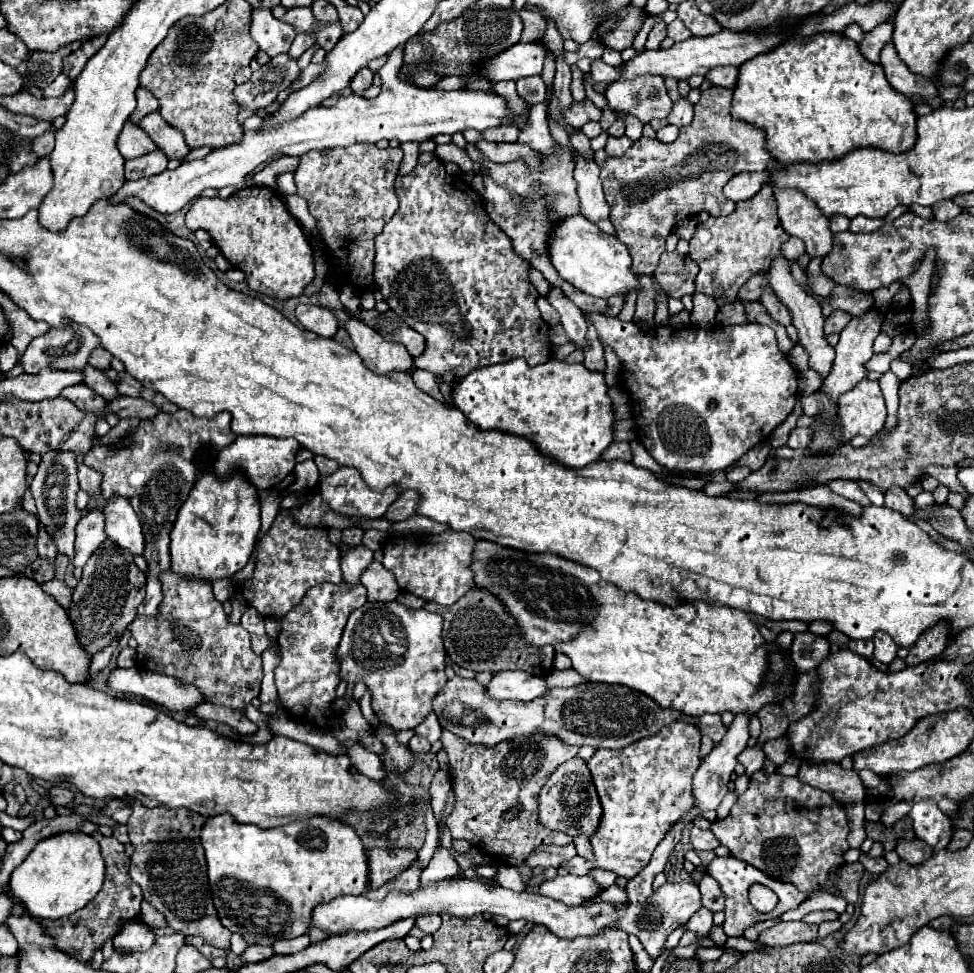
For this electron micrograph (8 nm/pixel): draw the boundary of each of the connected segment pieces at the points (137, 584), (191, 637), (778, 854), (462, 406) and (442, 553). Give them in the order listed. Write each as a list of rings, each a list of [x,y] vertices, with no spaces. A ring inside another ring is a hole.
[[[106,540],[102,548],[90,556],[68,608],[78,640],[88,654],[96,654],[98,650],[106,648],[128,628],[128,624],[136,618],[136,608],[144,600],[144,586],[146,576],[138,570],[134,558],[118,548],[112,540]]]
[[[166,570],[160,576],[160,582],[164,592],[160,614],[156,618],[136,618],[130,624],[130,632],[138,642],[136,664],[150,672],[168,674],[186,684],[198,686],[200,692],[206,696],[206,702],[210,704],[244,710],[246,704],[258,698],[262,682],[262,660],[250,648],[250,634],[240,624],[230,622],[230,618],[222,610],[222,604],[214,598],[210,582],[188,582],[188,578],[176,578],[172,570]]]
[[[758,770],[756,774],[752,774],[752,780],[750,780],[750,788],[748,788],[748,790],[746,790],[746,792],[744,792],[744,794],[742,794],[740,798],[738,798],[738,804],[736,804],[736,808],[734,808],[734,812],[732,812],[732,814],[730,814],[730,816],[728,816],[726,820],[716,820],[716,822],[712,822],[712,826],[710,826],[710,830],[712,830],[712,832],[714,832],[714,836],[716,836],[718,840],[720,840],[720,844],[722,844],[722,846],[726,846],[726,848],[728,848],[728,850],[732,852],[732,856],[734,856],[734,858],[738,858],[738,860],[744,860],[744,862],[748,862],[748,864],[752,864],[754,868],[758,868],[758,870],[762,870],[762,872],[764,872],[764,874],[768,874],[770,878],[776,878],[776,880],[780,880],[780,882],[792,882],[792,884],[794,884],[794,886],[796,886],[796,888],[798,888],[800,892],[812,892],[812,890],[822,890],[822,892],[832,892],[832,894],[838,894],[838,890],[830,886],[830,874],[836,874],[836,872],[838,872],[838,868],[840,868],[840,866],[844,864],[844,858],[842,858],[842,854],[844,854],[844,852],[846,852],[846,850],[850,848],[850,846],[848,846],[848,842],[846,842],[846,836],[848,836],[848,832],[850,832],[850,828],[848,828],[848,820],[846,820],[846,808],[842,808],[842,806],[840,806],[838,802],[834,802],[834,800],[832,800],[832,796],[830,796],[830,794],[826,794],[826,792],[822,792],[822,800],[824,800],[824,802],[822,802],[822,808],[818,808],[818,806],[814,806],[814,794],[816,794],[816,792],[820,792],[820,790],[816,790],[816,788],[810,788],[810,786],[806,786],[806,784],[802,786],[798,778],[788,778],[788,776],[782,776],[782,774],[764,774],[764,772],[760,772],[760,770]],[[796,802],[804,802],[804,804],[806,804],[808,808],[812,808],[812,810],[816,810],[816,808],[818,808],[816,812],[820,814],[820,822],[818,822],[818,824],[814,824],[814,822],[810,822],[810,820],[808,820],[808,818],[806,818],[804,814],[800,814],[800,810],[794,810],[794,804],[796,804]]]
[[[524,358],[492,364],[472,370],[466,378],[462,378],[454,386],[452,400],[468,420],[478,424],[480,430],[504,430],[516,436],[524,436],[532,440],[542,454],[556,458],[570,468],[582,468],[600,460],[600,454],[610,446],[610,442],[614,442],[614,412],[604,374],[590,372],[584,364],[570,364],[556,358],[536,368],[528,366]]]
[[[446,530],[430,536],[394,536],[384,546],[382,564],[396,576],[404,592],[432,600],[442,606],[452,606],[472,588],[472,550],[476,540],[468,532]]]

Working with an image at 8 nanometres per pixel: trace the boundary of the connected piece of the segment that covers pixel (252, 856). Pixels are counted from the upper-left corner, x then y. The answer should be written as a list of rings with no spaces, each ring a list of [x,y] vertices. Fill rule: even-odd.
[[[230,814],[212,816],[202,828],[202,846],[206,850],[212,900],[222,926],[240,934],[248,944],[272,946],[276,940],[296,938],[308,932],[312,910],[338,896],[360,896],[368,890],[368,858],[358,834],[344,822],[316,816],[300,824],[286,824],[262,830],[252,824],[240,824]]]

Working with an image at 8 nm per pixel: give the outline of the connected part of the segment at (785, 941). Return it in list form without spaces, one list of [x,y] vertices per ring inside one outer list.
[[[778,922],[778,926],[760,934],[764,946],[790,946],[796,942],[816,942],[818,926],[806,922]]]

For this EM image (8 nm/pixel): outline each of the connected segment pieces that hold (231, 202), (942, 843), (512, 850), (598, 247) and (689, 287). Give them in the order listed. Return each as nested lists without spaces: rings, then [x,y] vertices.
[[[242,188],[230,198],[204,198],[200,196],[186,212],[186,226],[194,230],[206,230],[214,244],[220,248],[224,258],[238,270],[246,274],[246,284],[258,294],[266,294],[276,300],[286,300],[300,296],[304,288],[314,280],[314,258],[308,238],[304,236],[300,224],[290,216],[282,196],[270,188]]]
[[[932,800],[916,802],[910,810],[910,818],[914,822],[916,836],[934,850],[944,850],[950,844],[954,826]]]
[[[442,730],[444,750],[450,756],[450,778],[456,794],[454,812],[448,818],[448,828],[454,840],[468,840],[474,848],[502,860],[508,866],[522,866],[538,846],[564,846],[572,838],[564,832],[554,832],[542,826],[536,818],[538,794],[556,766],[578,754],[578,746],[568,746],[548,734],[526,734],[500,742],[500,746],[472,746],[464,738]]]
[[[582,214],[566,218],[558,224],[550,238],[548,254],[558,274],[584,294],[608,300],[614,294],[626,296],[630,290],[640,290],[640,282],[632,270],[632,258],[628,254],[628,248],[618,242],[616,236],[604,234],[594,222],[588,222]]]
[[[664,252],[656,268],[656,280],[672,298],[682,298],[684,294],[694,294],[694,280],[698,274],[696,262],[690,256],[680,256],[678,252]]]

